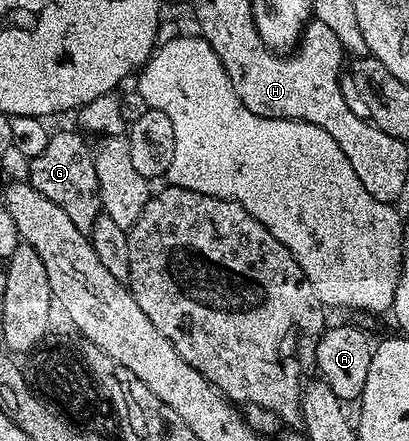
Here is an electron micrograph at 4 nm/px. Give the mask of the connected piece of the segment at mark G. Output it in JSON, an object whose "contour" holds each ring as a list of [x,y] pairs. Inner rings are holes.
{"contour":[[[60,130],[51,135],[42,154],[34,156],[27,163],[26,178],[31,189],[42,192],[46,200],[54,200],[54,204],[58,204],[58,208],[70,216],[76,230],[88,232],[102,213],[98,172],[93,147],[88,147],[89,139],[83,133],[72,130]]]}

